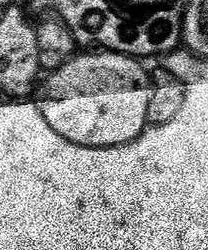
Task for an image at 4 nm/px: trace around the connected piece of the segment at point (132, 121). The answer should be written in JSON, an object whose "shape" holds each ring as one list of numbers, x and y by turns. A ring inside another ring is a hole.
{"shape":[[109,50,81,53,44,79,45,99,40,99,39,105,47,124,63,140,80,146,111,148,137,141,149,126,153,95,150,71,145,71,138,59,127,54,112,54]]}

